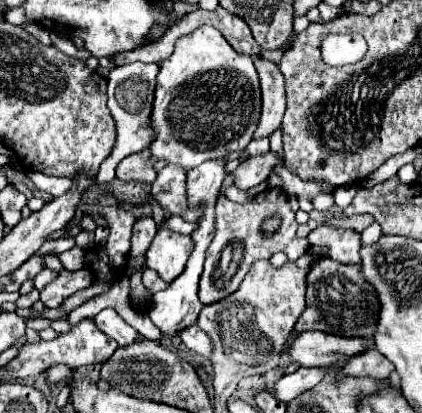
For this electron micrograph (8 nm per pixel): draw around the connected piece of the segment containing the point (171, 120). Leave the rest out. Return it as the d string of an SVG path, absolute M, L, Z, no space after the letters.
M200 26L192 34L178 38L172 56L160 64L152 110L152 128L156 132L156 140L150 144L152 158L154 162L166 160L190 170L204 160L218 158L226 152L240 152L252 140L260 108L260 84L252 58L238 54L214 26Z

